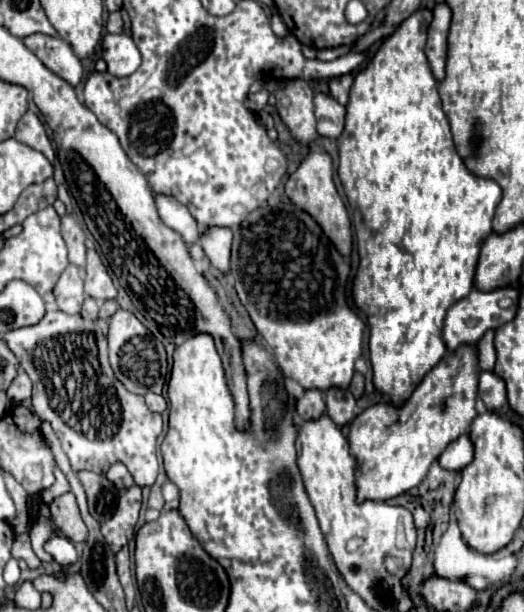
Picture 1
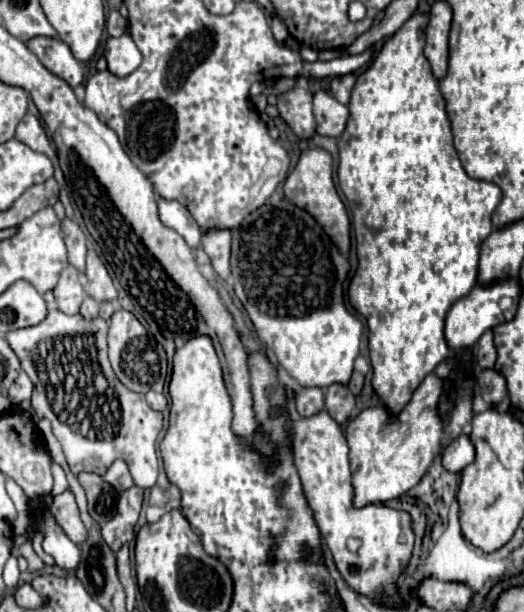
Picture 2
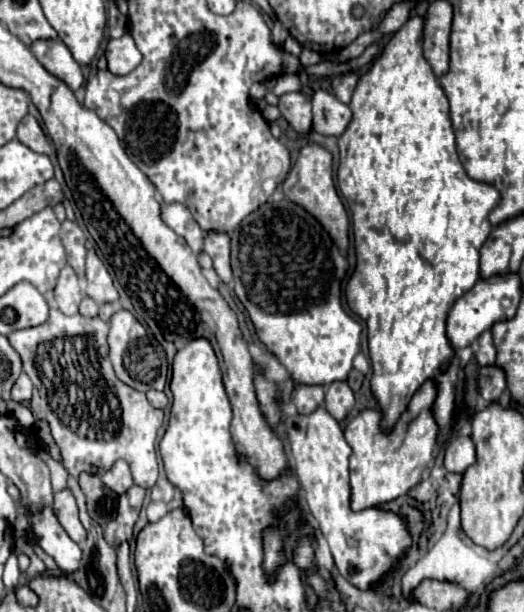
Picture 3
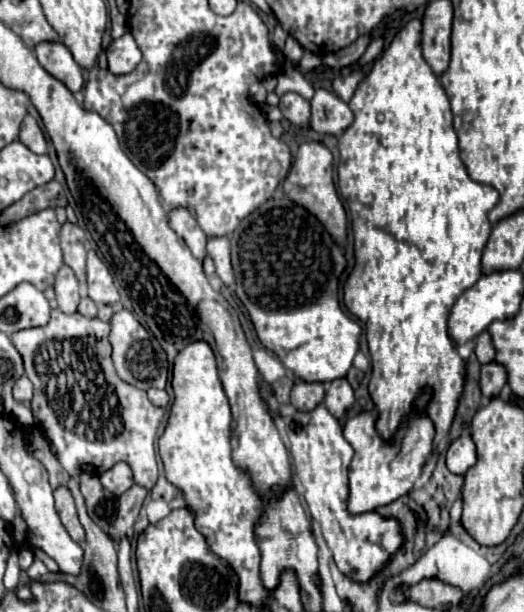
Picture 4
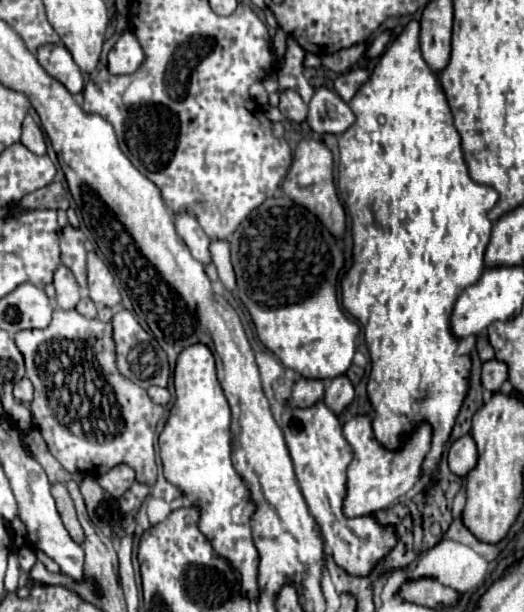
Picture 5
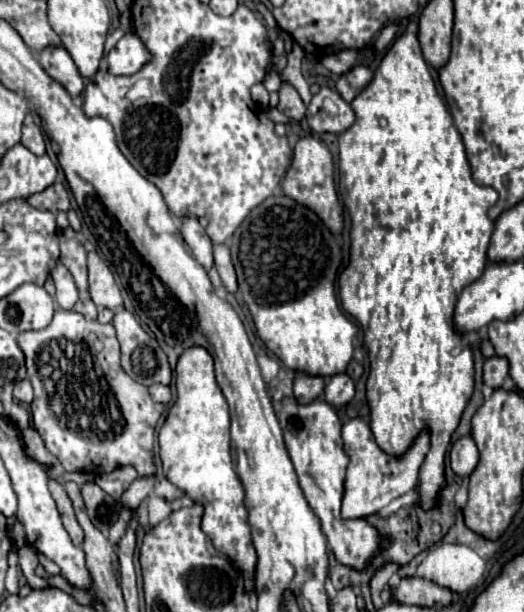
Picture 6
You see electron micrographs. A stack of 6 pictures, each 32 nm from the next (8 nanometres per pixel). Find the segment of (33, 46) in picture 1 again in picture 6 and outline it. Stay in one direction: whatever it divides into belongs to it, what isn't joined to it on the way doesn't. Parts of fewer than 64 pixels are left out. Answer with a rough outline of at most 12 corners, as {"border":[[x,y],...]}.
{"border":[[46,46],[40,66],[72,96],[84,80],[64,46]]}

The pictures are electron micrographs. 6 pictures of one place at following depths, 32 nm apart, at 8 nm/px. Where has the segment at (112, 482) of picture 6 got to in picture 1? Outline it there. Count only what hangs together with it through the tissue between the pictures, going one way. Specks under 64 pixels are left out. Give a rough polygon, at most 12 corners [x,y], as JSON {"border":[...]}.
{"border":[[114,464],[106,478],[116,488],[128,488],[130,476],[124,464]]}

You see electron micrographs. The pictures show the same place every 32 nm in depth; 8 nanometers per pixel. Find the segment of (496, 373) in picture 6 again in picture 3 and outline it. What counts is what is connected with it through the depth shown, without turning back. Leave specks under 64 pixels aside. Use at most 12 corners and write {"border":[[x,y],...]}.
{"border":[[496,366],[478,372],[478,392],[486,402],[498,402],[506,376]]}

